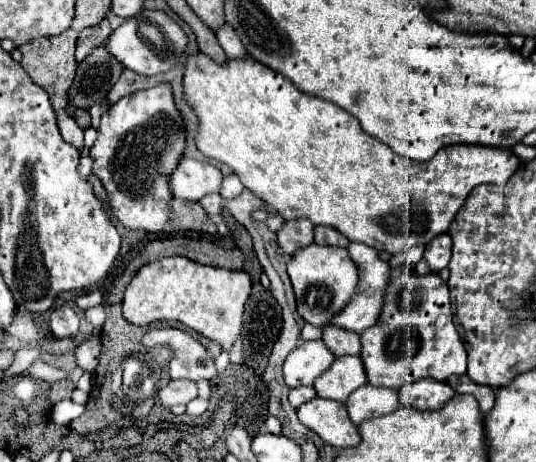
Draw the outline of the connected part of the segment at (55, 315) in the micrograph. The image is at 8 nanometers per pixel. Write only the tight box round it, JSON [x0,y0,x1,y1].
[51,306,79,338]

